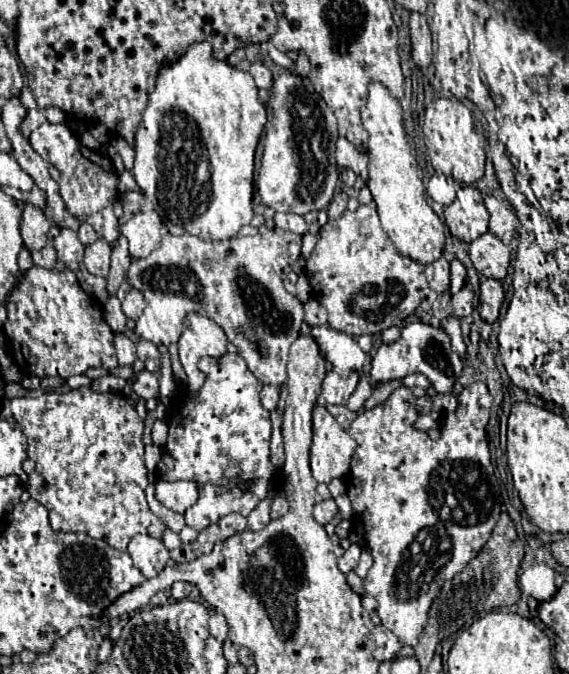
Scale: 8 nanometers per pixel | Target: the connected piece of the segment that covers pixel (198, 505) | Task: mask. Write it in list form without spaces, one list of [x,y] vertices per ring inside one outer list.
[[[201,492],[199,498],[197,498],[197,502],[195,502],[195,506],[191,506],[185,512],[187,526],[197,528],[197,530],[207,528],[209,524],[217,522],[219,518],[221,518],[221,514],[219,514],[217,492]]]

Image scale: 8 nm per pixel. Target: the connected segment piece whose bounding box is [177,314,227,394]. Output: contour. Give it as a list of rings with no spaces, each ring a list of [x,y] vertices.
[[[187,314],[185,330],[177,342],[179,360],[187,374],[187,388],[195,394],[205,376],[199,372],[197,362],[201,356],[223,356],[227,352],[227,336],[223,328],[203,314]]]

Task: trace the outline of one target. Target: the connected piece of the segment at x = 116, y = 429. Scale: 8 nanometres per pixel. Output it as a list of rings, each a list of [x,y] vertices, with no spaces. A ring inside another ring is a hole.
[[[81,374],[67,380],[67,392],[43,392],[41,396],[9,400],[11,416],[25,432],[29,440],[29,458],[35,462],[27,490],[49,510],[53,530],[87,532],[93,538],[107,540],[117,550],[127,550],[127,544],[135,534],[161,538],[165,530],[165,524],[149,510],[145,500],[145,488],[149,482],[143,462],[143,420],[125,396],[97,394],[89,384],[91,380]]]

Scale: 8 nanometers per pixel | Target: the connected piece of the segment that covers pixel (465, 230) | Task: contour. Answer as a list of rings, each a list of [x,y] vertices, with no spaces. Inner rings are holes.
[[[475,186],[457,190],[457,198],[445,206],[445,222],[453,238],[461,242],[473,242],[487,232],[489,212],[483,204],[483,196]]]

